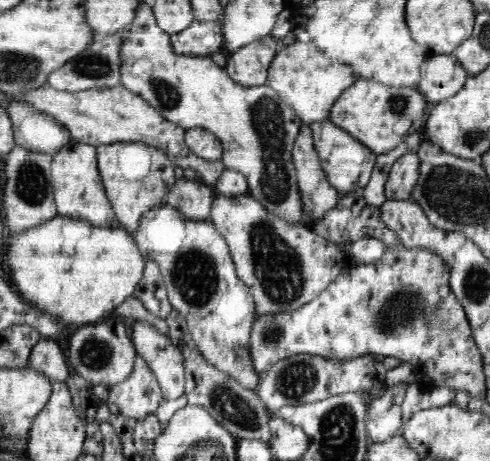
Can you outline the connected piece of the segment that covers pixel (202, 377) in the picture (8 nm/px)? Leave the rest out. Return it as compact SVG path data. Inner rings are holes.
M173 310L165 321L170 329L168 336L171 343L184 354L187 402L198 404L211 412L212 418L216 418L216 421L224 426L234 438L257 439L270 443L272 441L272 432L269 428L271 413L257 395L256 390L242 387L234 377L211 366L199 353L199 349L188 331L186 320L176 310Z

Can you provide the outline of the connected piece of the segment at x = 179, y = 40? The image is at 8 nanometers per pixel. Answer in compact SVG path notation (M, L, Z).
M194 19L182 32L170 35L175 53L211 56L222 48L222 22L220 19L201 21Z

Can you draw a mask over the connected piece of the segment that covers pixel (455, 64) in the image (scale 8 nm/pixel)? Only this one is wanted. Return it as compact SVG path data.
M453 53L429 54L420 72L418 91L431 105L456 95L469 76Z

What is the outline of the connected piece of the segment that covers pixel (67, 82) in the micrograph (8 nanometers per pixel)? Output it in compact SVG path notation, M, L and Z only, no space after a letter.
M119 33L105 35L90 43L83 51L67 60L60 68L48 74L49 87L58 91L78 93L96 88L113 88L119 82L119 52L122 39Z

